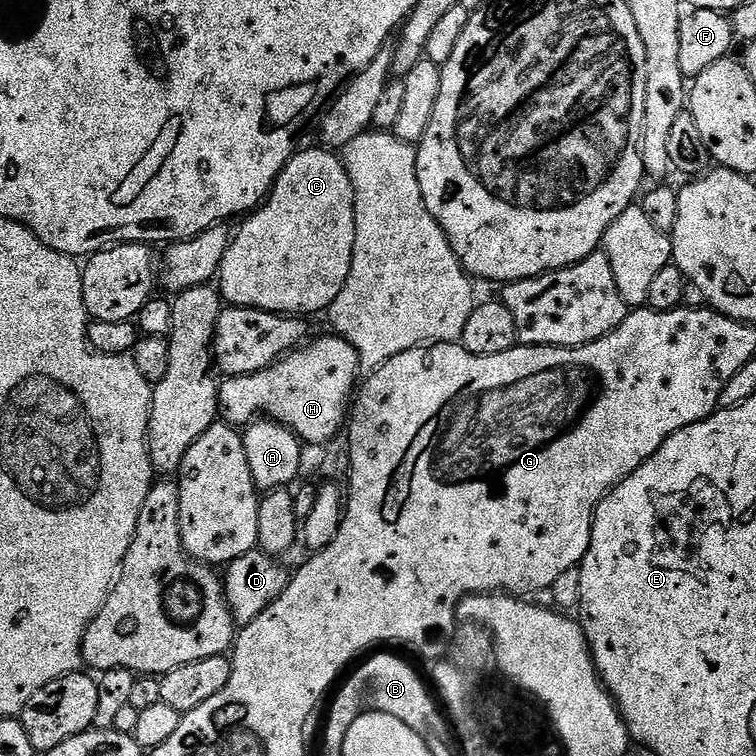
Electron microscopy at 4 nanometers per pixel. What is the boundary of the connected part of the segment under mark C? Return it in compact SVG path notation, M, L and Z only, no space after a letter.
M319 147L297 151L264 203L231 237L218 273L218 291L229 305L285 314L324 314L346 286L356 237L354 190L343 159Z

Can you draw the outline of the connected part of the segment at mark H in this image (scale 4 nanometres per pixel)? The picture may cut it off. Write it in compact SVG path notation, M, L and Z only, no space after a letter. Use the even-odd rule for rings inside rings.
M327 334L328 336L320 336L316 341L313 339L311 342L305 343L303 346L297 347L295 350L288 353L288 355L283 356L276 363L271 364L268 368L263 368L258 370L254 374L246 374L245 376L229 376L227 379L220 384L220 411L222 413L223 419L227 423L233 426L247 426L252 423L253 420L257 419L261 414L266 414L267 419L276 420L279 424L285 424L285 426L290 429L291 432L296 433L300 437L304 444L326 444L337 439L336 436L340 432L340 427L345 427L346 421L350 416L350 405L354 400L354 393L358 388L358 379L361 375L360 371L360 355L358 350L350 343L349 340L344 339L343 336L337 334Z

